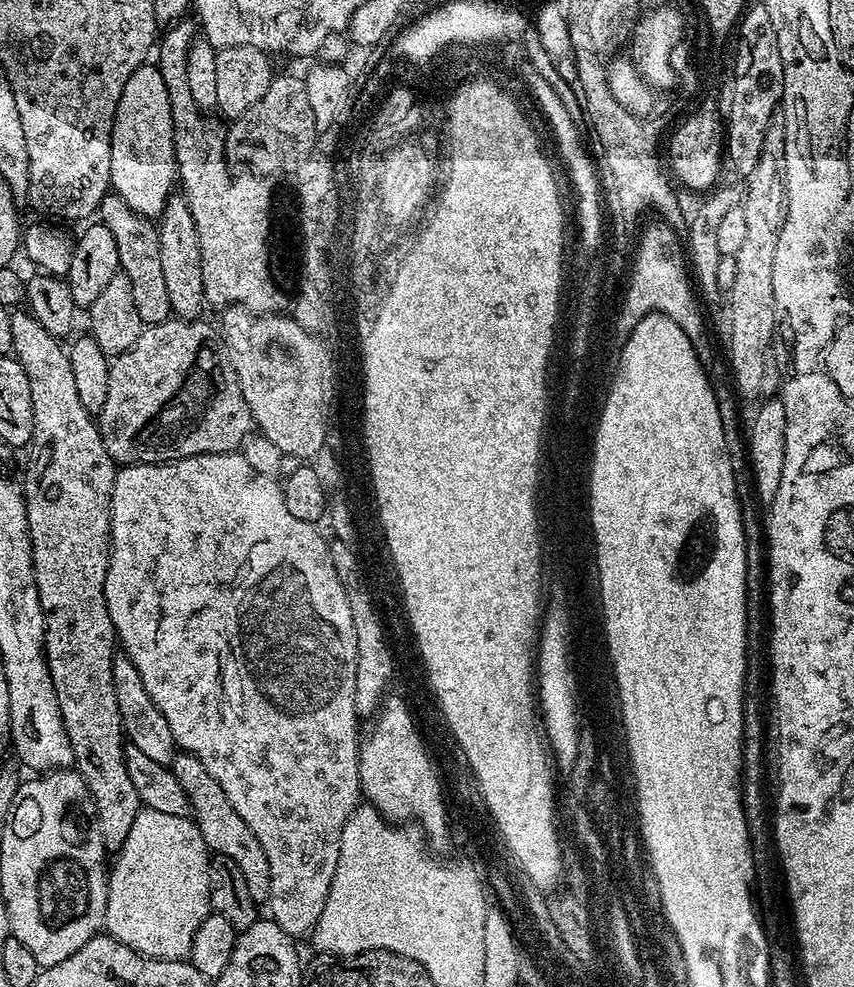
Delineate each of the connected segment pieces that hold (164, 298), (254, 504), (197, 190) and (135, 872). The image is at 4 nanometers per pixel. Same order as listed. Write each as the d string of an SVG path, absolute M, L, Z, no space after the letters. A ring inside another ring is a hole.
M109 194L102 198L98 209L98 220L114 234L114 242L118 242L120 271L125 272L130 278L130 287L134 294L134 306L138 309L138 318L142 318L145 326L161 324L169 320L172 316L172 307L166 291L166 278L162 271L159 227L149 217L132 210L122 197L115 194Z
M239 451L219 452L218 454L206 454L203 452L200 456L183 456L181 460L169 460L167 464L130 464L121 467L116 473L116 480L112 483L112 546L108 554L108 573L106 574L106 610L110 610L110 622L116 629L116 639L123 655L138 666L138 674L135 679L139 687L146 690L148 699L162 710L162 718L166 718L166 723L170 726L170 734L174 734L174 742L180 752L190 752L206 770L218 781L218 786L222 786L222 794L230 798L230 806L238 810L242 817L242 822L254 830L254 838L262 842L262 850L266 850L266 862L270 862L270 895L266 901L266 907L269 908L270 918L287 936L299 938L307 937L316 928L318 918L326 904L326 898L330 894L330 882L334 878L334 870L338 866L338 850L342 842L342 830L344 823L350 818L350 814L362 800L360 790L360 775L358 774L358 762L360 761L360 746L358 743L358 732L356 736L356 723L358 717L354 706L355 690L355 658L358 657L357 647L355 646L353 617L350 615L349 603L346 600L346 591L343 590L342 582L339 581L338 573L334 568L334 562L331 561L331 550L329 541L324 540L324 536L319 532L319 527L310 522L302 522L302 518L294 518L290 510L286 510L286 498L284 497L283 487L273 477L263 476L250 466L243 454Z
M185 18L171 25L165 31L168 33L159 37L158 67L166 82L166 94L170 94L178 184L184 187L182 195L188 199L200 238L204 299L217 310L243 306L257 314L268 314L280 300L274 272L265 272L265 233L274 232L272 188L263 184L259 175L247 174L232 181L228 173L225 129L220 129L218 121L204 117L207 115L190 94L190 82L186 82L188 51L198 36L197 25L190 21Z
M141 807L130 834L108 872L108 905L103 931L156 960L191 957L194 934L210 915L210 849L195 820Z

